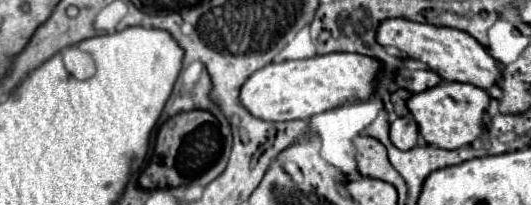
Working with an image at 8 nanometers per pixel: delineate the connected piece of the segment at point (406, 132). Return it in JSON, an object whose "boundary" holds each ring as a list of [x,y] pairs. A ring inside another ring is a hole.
{"boundary":[[[411,115],[399,117],[391,123],[391,141],[401,151],[413,149],[417,145],[417,135],[419,135],[419,127],[415,119],[411,119]]]}

